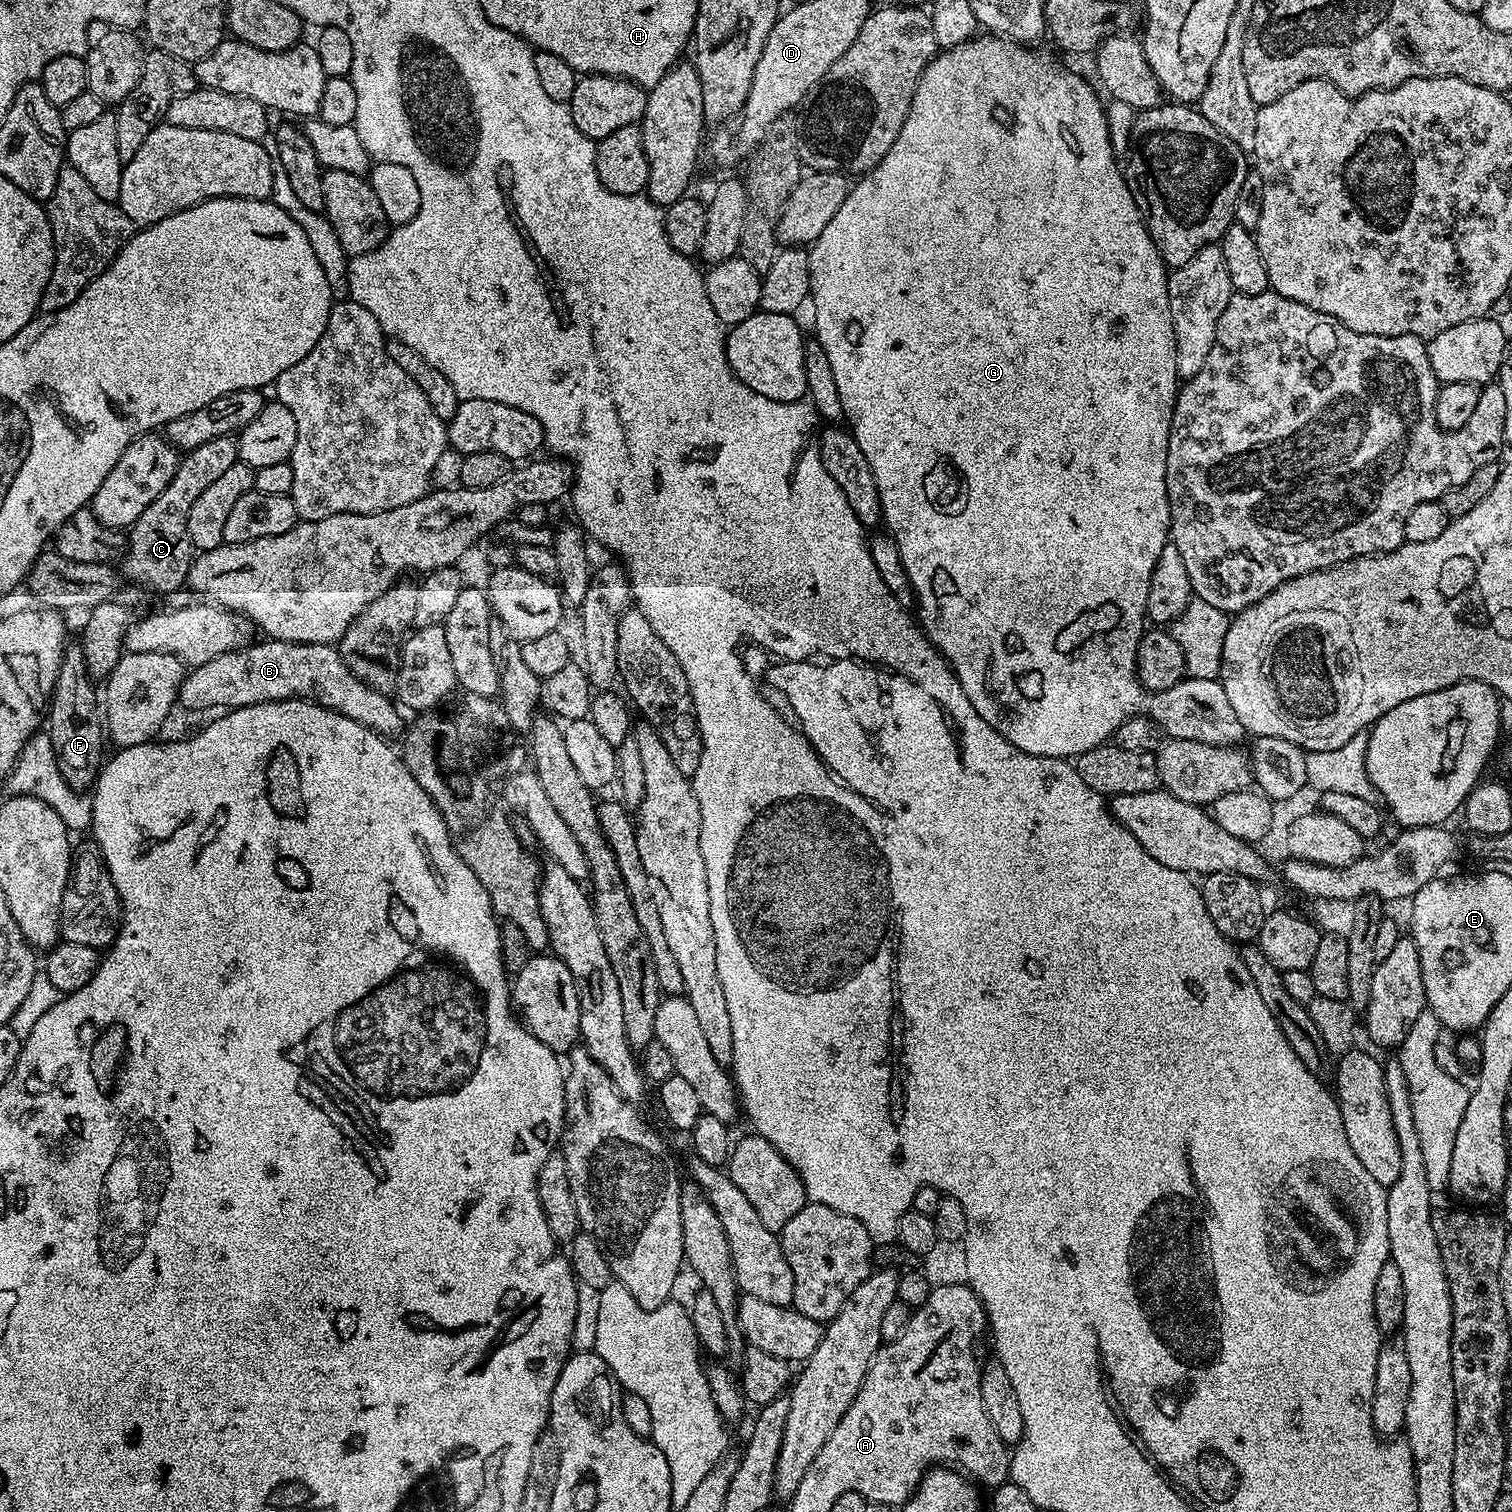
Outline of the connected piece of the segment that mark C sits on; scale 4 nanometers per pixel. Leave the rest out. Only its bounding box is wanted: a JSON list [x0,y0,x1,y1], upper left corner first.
[122,435,238,592]

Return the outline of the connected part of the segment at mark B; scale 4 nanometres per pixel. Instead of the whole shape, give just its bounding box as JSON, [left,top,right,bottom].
[179,638,400,738]

